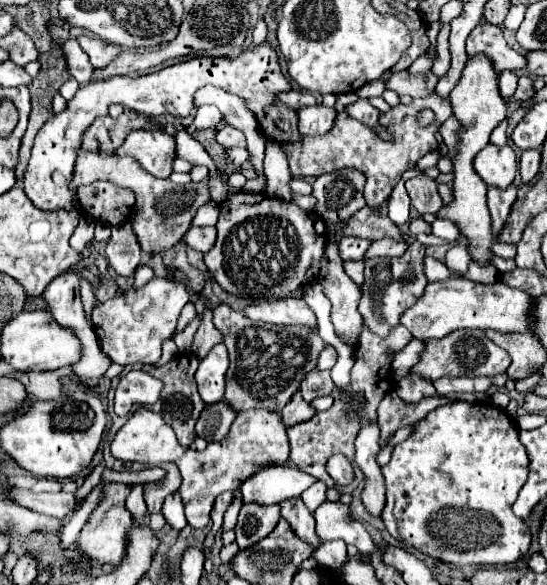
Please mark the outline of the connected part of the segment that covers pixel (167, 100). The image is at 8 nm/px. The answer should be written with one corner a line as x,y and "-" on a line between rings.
261,43
253,49
241,51
237,57
195,57
161,71
141,75
141,77
111,77
107,81
97,81
89,85
81,85
71,101
67,101
67,109
53,115
37,133
35,145
31,151
29,165
23,177
23,189
35,207
45,211
77,209
77,193
69,191
69,181
73,179
73,165
77,159
77,149
81,145
83,131
99,117
105,115
111,103
119,103
135,113
143,115
163,115
171,113
177,117
187,117
193,109
193,93
205,85
215,85
225,89
227,93
239,95
247,109
253,111
261,133
275,143
297,143
301,141
301,133
297,131
297,111
281,105
277,99
279,91
289,91
291,85
281,71
279,57
269,43

